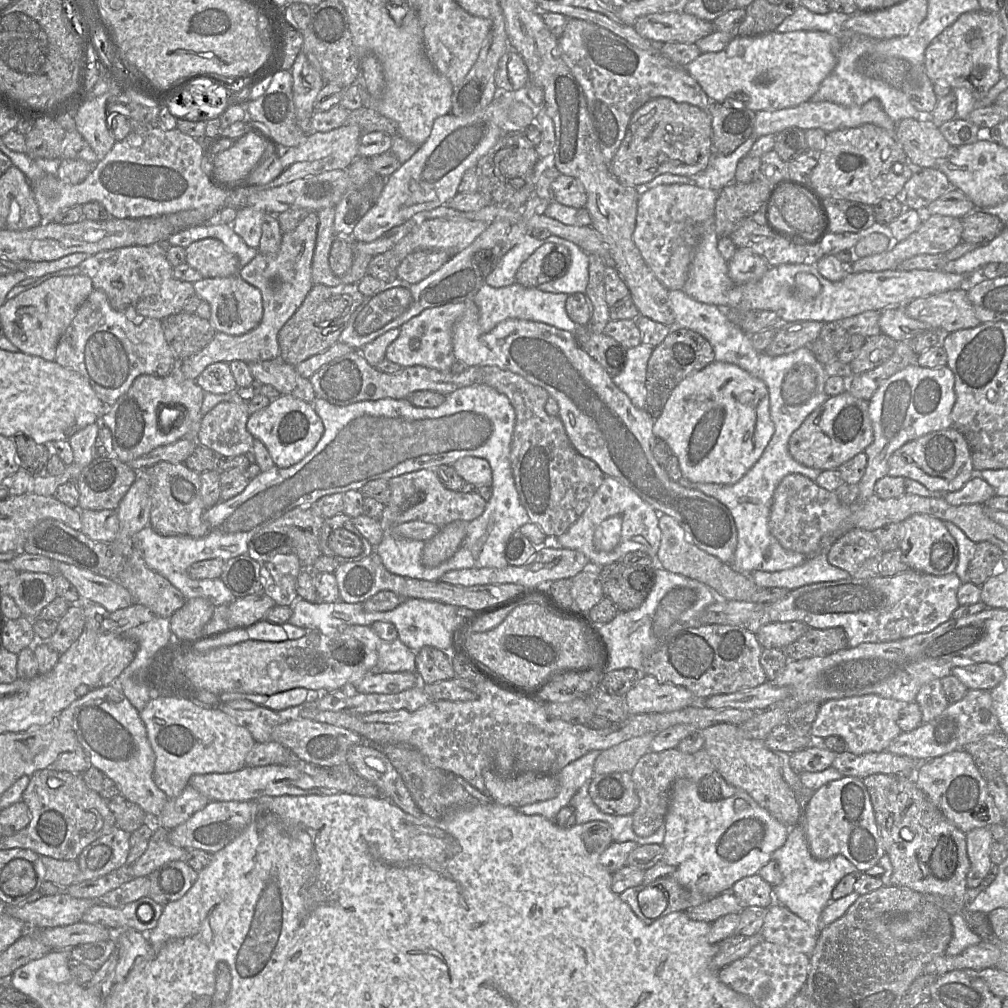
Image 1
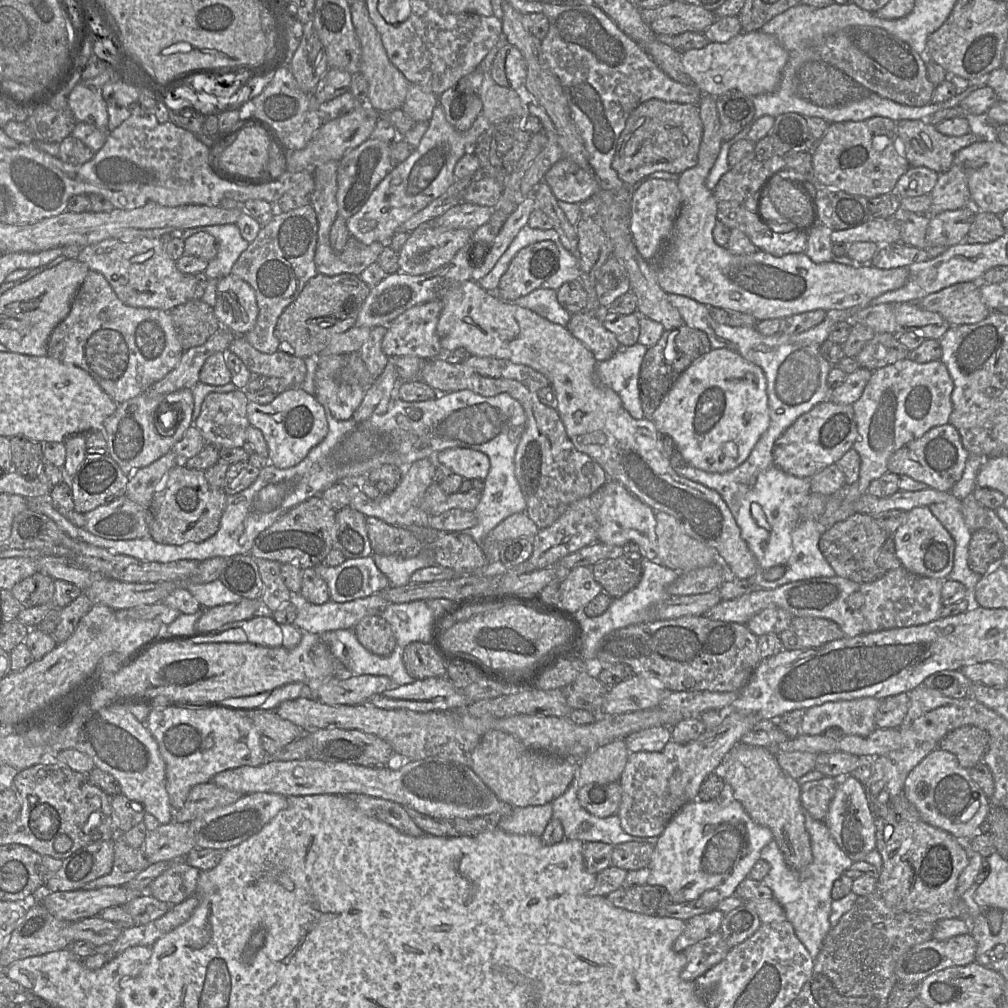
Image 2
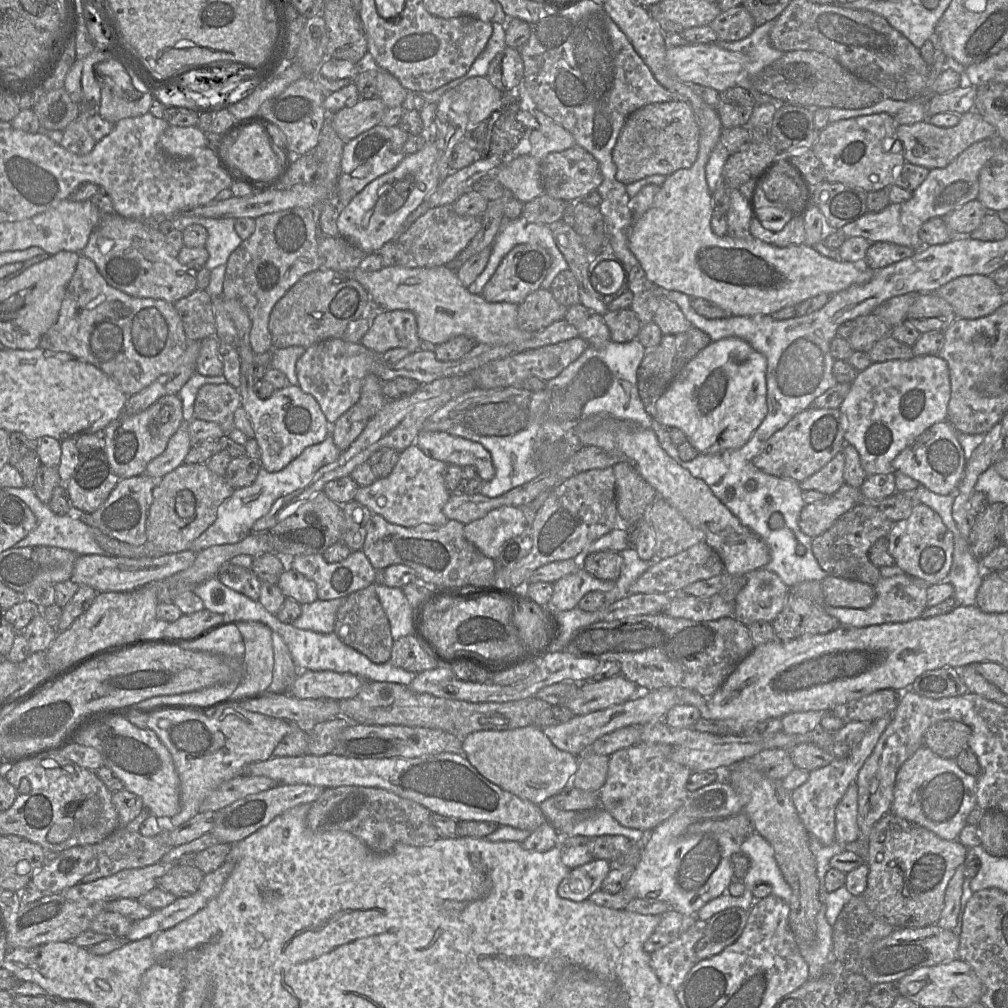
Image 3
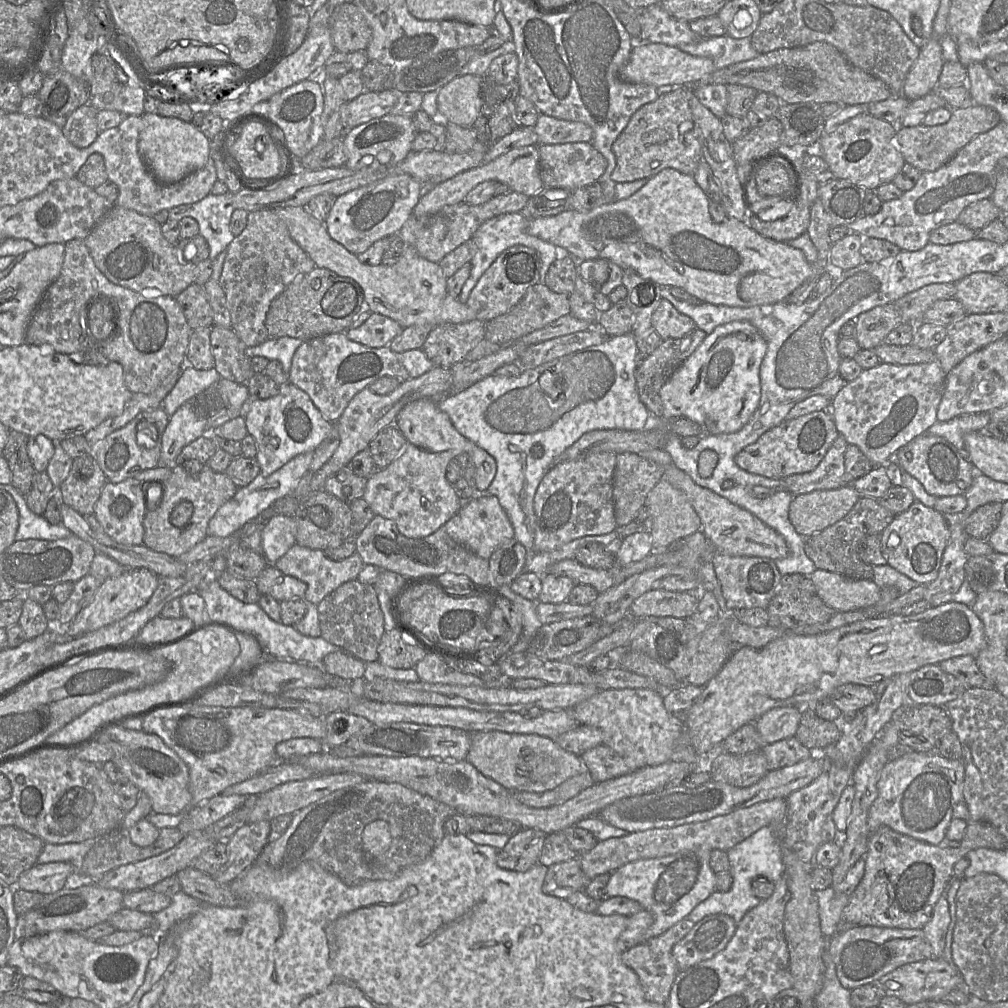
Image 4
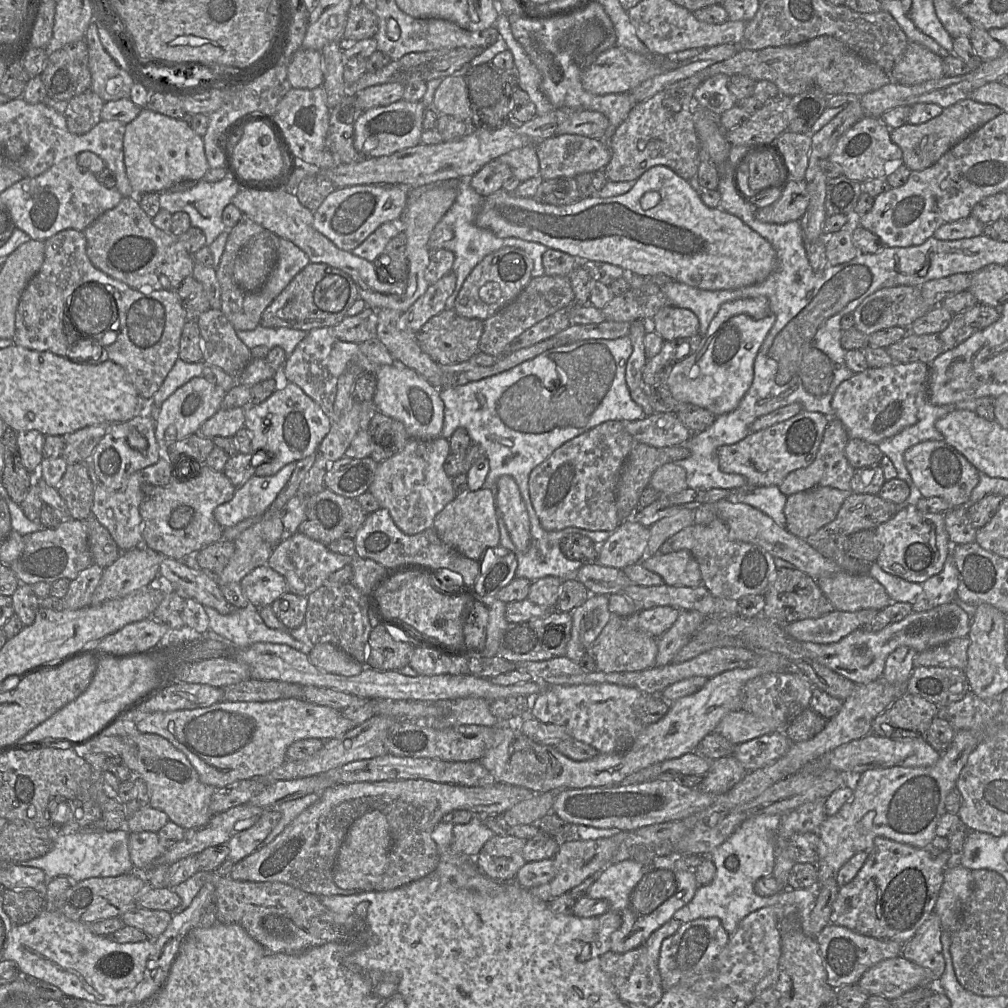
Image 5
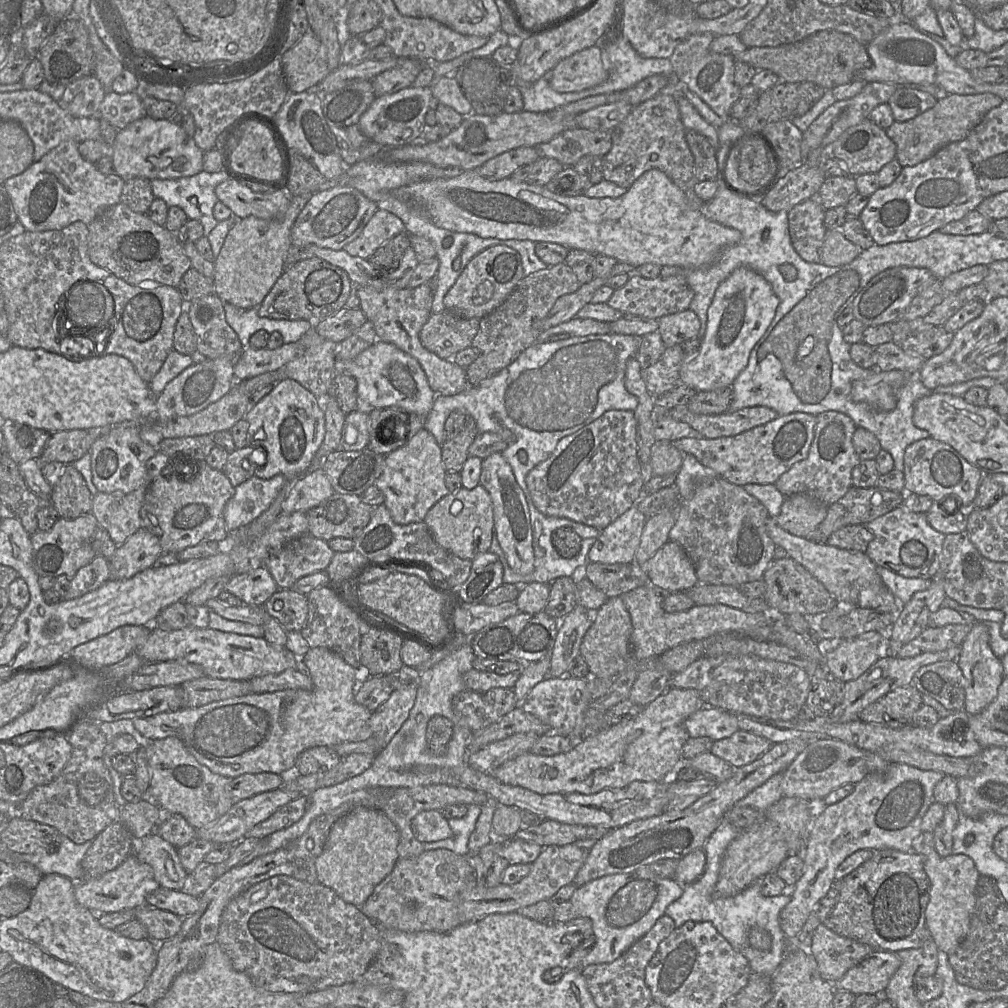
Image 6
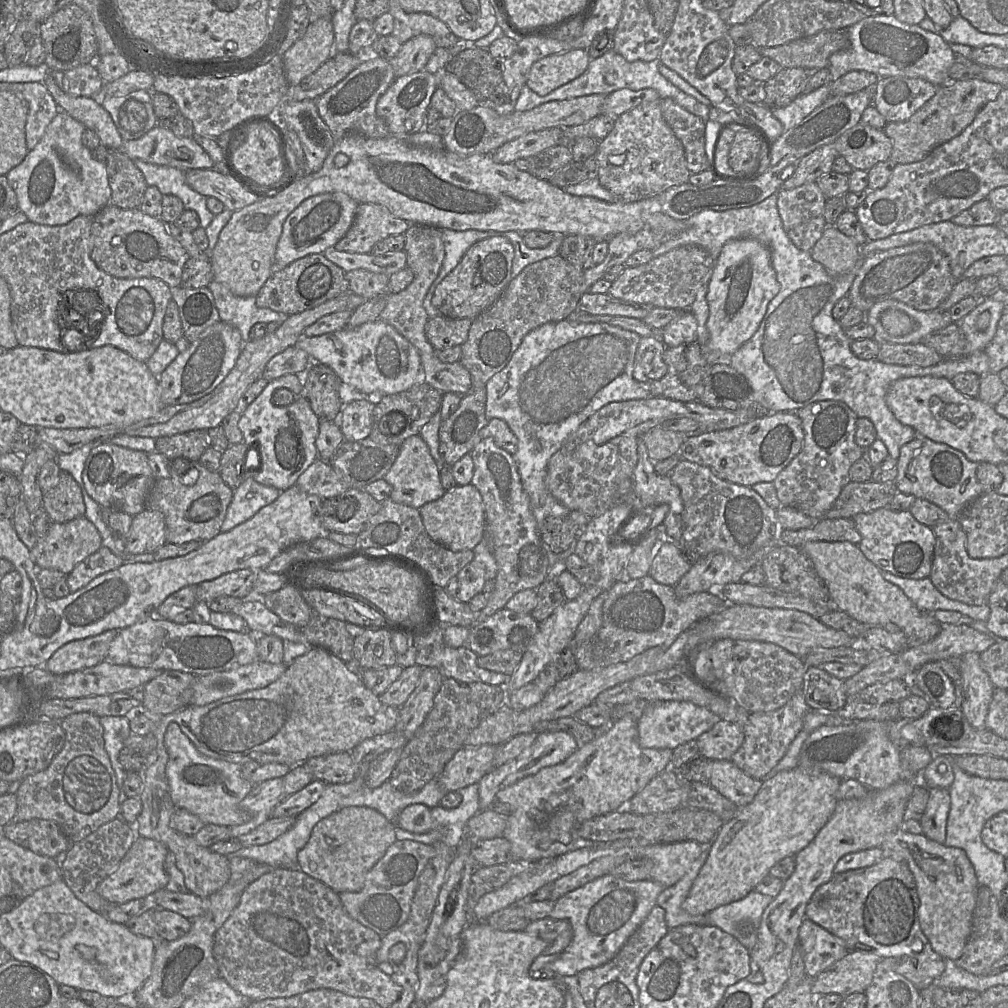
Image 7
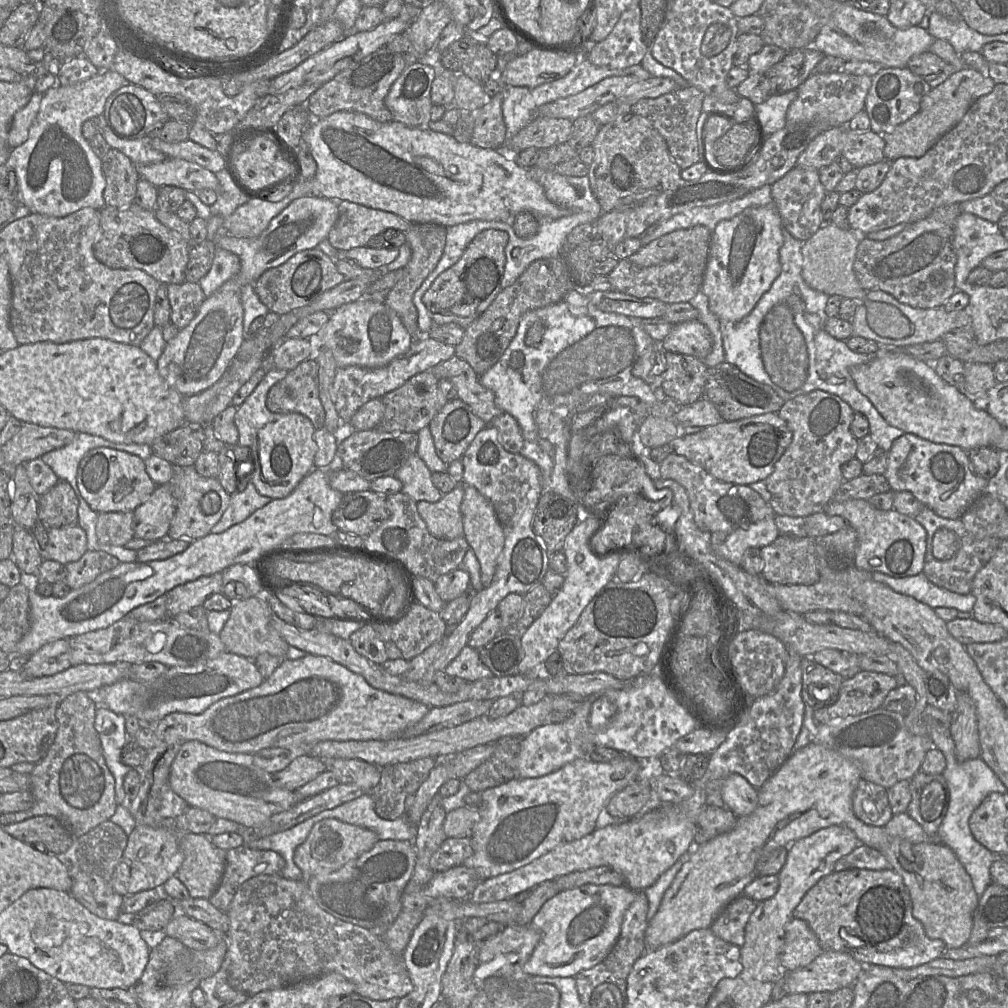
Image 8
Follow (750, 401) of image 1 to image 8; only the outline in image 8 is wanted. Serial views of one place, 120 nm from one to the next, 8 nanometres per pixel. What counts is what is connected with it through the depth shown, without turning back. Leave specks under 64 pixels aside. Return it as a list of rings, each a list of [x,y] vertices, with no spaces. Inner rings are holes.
[[[775,205],[750,207],[729,220],[720,221],[711,233],[711,244],[706,269],[702,281],[702,292],[709,300],[710,311],[720,320],[723,325],[733,325],[745,318],[756,306],[762,295],[768,291],[774,280],[781,273],[779,250],[784,243],[782,218]]]

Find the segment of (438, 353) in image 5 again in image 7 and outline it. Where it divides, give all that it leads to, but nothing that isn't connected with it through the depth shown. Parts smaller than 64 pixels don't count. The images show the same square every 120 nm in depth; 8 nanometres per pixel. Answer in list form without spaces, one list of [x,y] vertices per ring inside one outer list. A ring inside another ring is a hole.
[[[437,315],[426,323],[425,335],[436,350],[460,346],[467,340],[471,324],[470,319],[451,319]]]

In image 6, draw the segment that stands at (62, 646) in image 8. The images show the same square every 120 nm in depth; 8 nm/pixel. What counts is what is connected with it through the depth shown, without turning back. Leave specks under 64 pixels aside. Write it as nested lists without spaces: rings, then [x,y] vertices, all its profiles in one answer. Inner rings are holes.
[[[125,625],[75,647],[70,655],[93,670],[116,664],[134,653],[148,638],[152,625]]]

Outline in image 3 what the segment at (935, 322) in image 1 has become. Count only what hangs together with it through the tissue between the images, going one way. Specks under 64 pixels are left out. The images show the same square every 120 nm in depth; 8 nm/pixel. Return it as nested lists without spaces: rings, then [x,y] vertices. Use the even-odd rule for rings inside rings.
[[[984,275],[958,277],[934,293],[952,306],[957,318],[964,319],[991,315],[1007,302],[1007,292]]]

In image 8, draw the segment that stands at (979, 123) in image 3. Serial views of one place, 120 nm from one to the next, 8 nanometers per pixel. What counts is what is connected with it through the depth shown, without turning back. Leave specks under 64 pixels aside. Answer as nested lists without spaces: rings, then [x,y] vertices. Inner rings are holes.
[[[969,67],[951,74],[942,84],[931,89],[921,100],[919,111],[910,119],[894,127],[890,132],[879,133],[885,141],[884,157],[892,162],[900,157],[922,157],[944,134],[956,126],[964,117],[970,106],[981,96],[989,94],[995,82],[987,75]]]

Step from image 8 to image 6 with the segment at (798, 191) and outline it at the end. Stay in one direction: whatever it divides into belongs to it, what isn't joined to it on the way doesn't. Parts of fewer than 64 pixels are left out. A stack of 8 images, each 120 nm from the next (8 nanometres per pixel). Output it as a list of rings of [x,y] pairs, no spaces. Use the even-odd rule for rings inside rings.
[[[817,198],[807,199],[788,211],[791,243],[799,256],[810,263],[820,263],[826,236],[825,209]]]

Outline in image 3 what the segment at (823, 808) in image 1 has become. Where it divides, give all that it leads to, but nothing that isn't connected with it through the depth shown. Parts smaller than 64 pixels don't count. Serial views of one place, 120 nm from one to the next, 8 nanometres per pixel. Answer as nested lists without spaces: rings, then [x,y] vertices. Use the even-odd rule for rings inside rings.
[[[855,782],[849,785],[835,809],[835,836],[838,843],[847,845],[859,838],[858,787]]]

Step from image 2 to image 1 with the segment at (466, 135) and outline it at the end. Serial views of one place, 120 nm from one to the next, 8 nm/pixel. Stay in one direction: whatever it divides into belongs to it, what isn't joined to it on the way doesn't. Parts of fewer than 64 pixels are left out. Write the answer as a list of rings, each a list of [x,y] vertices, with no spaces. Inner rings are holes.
[[[522,91],[501,92],[479,112],[464,117],[454,116],[451,113],[437,117],[427,140],[409,160],[386,178],[380,196],[358,221],[353,229],[351,239],[356,242],[372,242],[393,227],[406,222],[414,214],[432,210],[450,201],[458,193],[458,186],[465,171],[476,167],[478,160],[496,144],[500,136],[506,131],[508,125],[507,107],[512,100],[525,101],[525,93]]]

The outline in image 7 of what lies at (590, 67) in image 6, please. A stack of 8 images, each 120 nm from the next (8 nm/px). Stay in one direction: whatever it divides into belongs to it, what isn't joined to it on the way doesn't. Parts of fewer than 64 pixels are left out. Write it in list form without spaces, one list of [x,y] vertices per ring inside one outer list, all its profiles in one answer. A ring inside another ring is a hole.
[[[571,49],[546,56],[532,65],[526,86],[545,96],[583,74],[590,61],[587,49]]]

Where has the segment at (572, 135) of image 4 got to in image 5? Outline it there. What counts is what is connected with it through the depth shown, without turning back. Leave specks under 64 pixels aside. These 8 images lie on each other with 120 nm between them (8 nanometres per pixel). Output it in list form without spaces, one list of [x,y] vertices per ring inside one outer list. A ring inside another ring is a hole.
[[[597,111],[576,112],[563,121],[555,135],[574,134],[592,139],[603,139],[609,127],[609,120]]]

